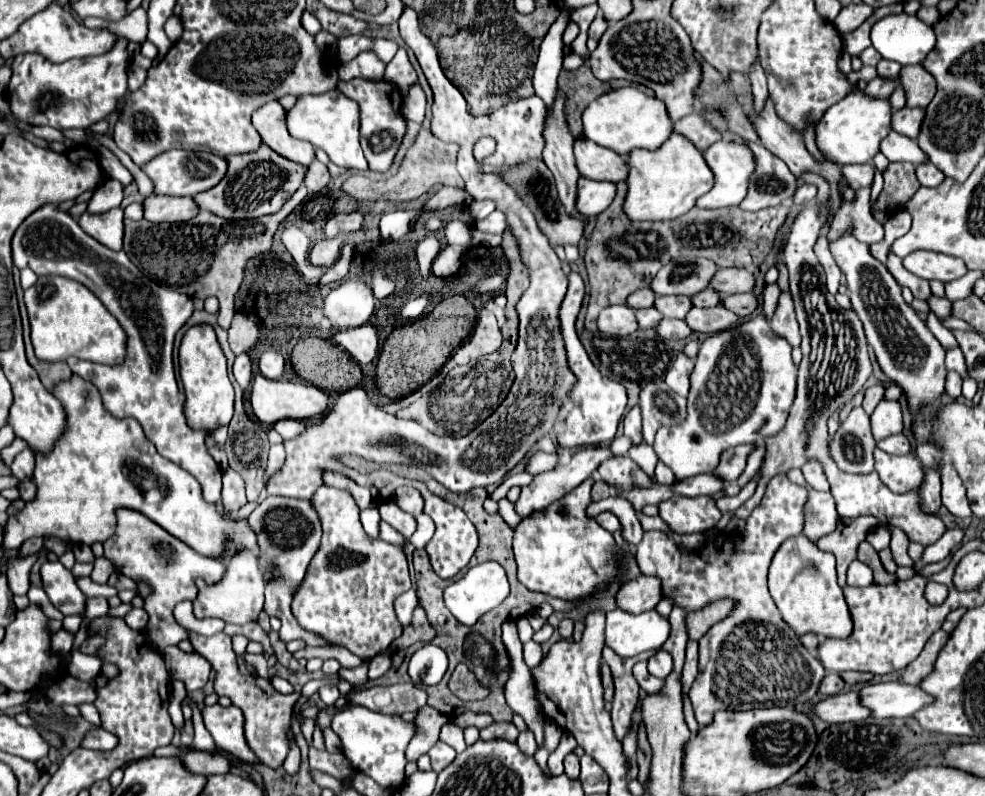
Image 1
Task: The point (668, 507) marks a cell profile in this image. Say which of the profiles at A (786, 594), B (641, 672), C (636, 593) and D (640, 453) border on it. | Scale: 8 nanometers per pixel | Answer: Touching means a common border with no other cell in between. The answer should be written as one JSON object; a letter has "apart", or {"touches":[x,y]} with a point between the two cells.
{"A":"apart","B":"apart","C":"apart","D":"apart"}

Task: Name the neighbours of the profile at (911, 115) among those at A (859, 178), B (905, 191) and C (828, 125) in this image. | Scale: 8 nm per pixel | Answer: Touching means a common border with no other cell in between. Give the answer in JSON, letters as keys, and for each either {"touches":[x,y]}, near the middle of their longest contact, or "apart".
{"A":"apart","B":"apart","C":{"touches":[891,119]}}

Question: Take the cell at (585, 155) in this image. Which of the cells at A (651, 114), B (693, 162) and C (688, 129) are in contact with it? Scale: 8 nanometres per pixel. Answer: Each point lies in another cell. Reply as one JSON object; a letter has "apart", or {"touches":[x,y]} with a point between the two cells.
{"A":{"touches":[605,146]},"B":{"touches":[627,168]},"C":"apart"}

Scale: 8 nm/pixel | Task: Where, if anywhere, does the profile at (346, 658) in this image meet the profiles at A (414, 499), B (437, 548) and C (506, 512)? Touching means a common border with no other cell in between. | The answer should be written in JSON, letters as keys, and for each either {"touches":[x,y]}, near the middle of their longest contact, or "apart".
{"A":"apart","B":"apart","C":"apart"}

